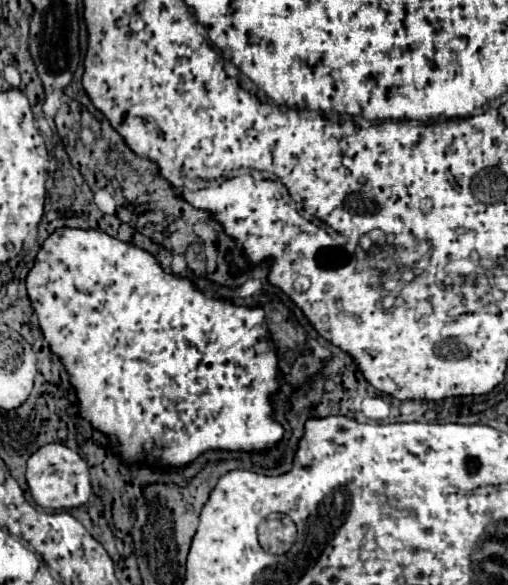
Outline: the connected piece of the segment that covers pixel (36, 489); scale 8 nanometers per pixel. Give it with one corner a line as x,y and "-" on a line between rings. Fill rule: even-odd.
59,442
45,444
29,456
25,478
27,478
33,500
41,508
55,508
55,510
57,508
75,508
75,506
85,504
91,494
87,462
75,450
71,450

